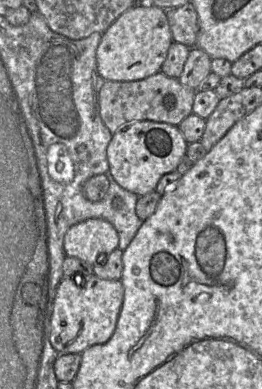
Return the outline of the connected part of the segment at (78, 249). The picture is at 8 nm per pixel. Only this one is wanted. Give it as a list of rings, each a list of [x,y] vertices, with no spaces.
[[[91,218],[73,225],[65,234],[64,250],[68,257],[74,257],[90,265],[105,261],[119,245],[119,235],[111,222]]]

